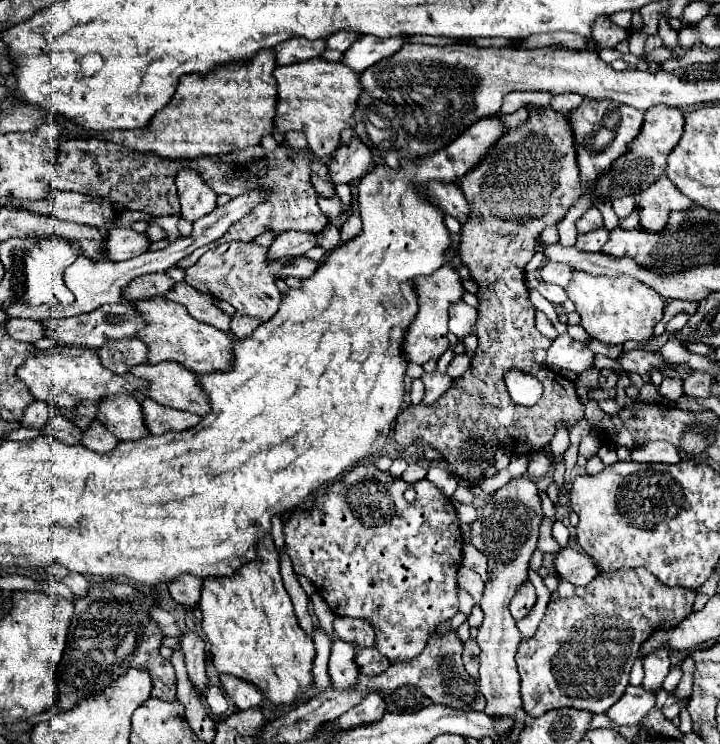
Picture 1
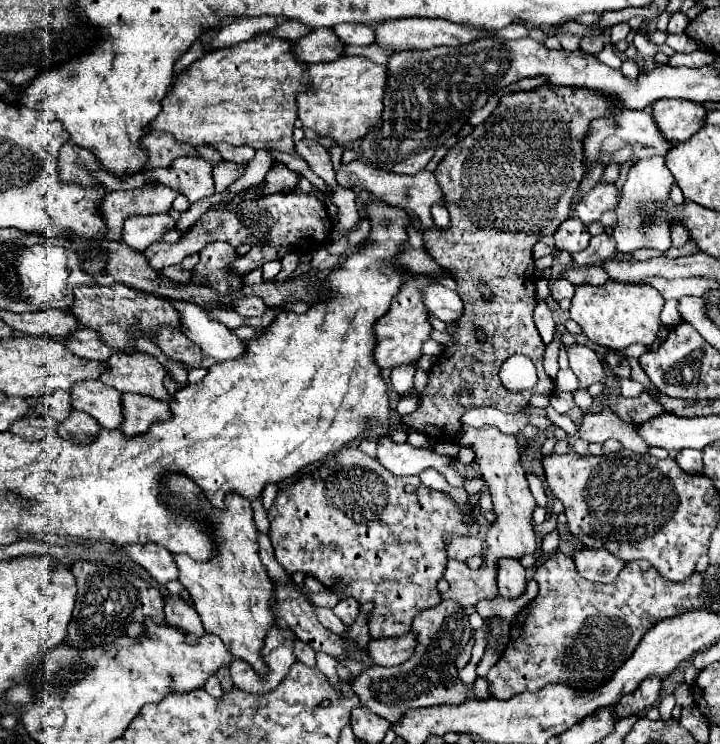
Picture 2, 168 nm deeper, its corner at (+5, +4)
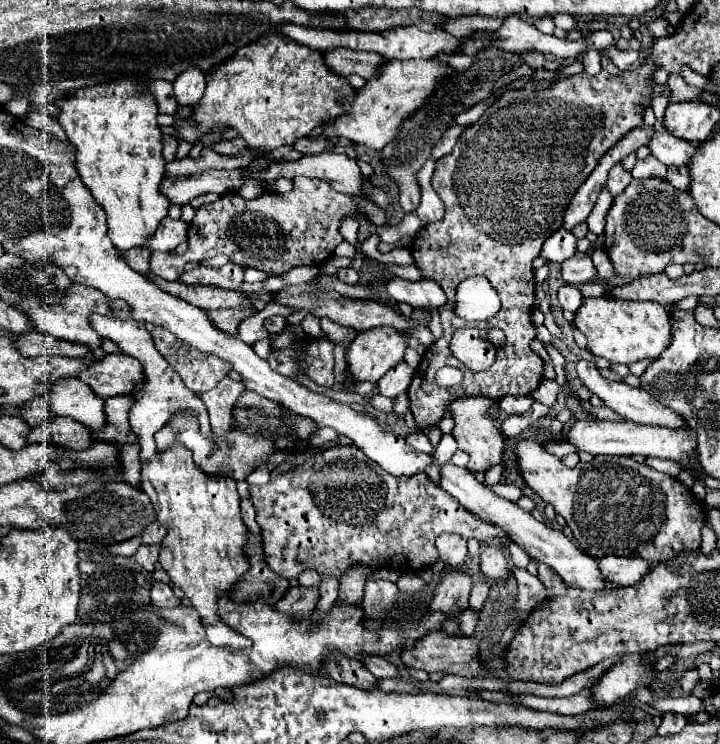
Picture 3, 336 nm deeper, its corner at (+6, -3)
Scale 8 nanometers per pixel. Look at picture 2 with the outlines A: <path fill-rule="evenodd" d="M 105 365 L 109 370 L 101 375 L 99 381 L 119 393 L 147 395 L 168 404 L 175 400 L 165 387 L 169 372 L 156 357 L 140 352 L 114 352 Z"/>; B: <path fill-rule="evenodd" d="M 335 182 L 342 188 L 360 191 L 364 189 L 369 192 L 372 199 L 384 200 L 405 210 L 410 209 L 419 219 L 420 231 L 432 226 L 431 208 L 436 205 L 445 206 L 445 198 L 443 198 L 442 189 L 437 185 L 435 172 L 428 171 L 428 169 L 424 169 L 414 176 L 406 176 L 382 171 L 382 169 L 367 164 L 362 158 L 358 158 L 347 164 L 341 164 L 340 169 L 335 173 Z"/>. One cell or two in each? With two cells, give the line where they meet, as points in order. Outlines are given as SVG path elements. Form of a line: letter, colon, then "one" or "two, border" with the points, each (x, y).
A: one
B: one

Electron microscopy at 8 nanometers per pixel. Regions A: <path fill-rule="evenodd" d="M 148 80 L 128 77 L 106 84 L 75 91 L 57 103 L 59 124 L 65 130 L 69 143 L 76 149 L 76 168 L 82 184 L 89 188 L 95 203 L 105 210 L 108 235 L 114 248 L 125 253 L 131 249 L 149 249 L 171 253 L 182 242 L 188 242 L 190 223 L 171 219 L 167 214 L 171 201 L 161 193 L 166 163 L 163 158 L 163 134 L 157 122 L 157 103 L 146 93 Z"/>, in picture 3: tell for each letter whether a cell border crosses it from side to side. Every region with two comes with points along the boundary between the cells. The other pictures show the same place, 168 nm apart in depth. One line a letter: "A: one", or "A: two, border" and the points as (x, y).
A: two, border (166, 217), (160, 222), (153, 235), (147, 241), (148, 248)

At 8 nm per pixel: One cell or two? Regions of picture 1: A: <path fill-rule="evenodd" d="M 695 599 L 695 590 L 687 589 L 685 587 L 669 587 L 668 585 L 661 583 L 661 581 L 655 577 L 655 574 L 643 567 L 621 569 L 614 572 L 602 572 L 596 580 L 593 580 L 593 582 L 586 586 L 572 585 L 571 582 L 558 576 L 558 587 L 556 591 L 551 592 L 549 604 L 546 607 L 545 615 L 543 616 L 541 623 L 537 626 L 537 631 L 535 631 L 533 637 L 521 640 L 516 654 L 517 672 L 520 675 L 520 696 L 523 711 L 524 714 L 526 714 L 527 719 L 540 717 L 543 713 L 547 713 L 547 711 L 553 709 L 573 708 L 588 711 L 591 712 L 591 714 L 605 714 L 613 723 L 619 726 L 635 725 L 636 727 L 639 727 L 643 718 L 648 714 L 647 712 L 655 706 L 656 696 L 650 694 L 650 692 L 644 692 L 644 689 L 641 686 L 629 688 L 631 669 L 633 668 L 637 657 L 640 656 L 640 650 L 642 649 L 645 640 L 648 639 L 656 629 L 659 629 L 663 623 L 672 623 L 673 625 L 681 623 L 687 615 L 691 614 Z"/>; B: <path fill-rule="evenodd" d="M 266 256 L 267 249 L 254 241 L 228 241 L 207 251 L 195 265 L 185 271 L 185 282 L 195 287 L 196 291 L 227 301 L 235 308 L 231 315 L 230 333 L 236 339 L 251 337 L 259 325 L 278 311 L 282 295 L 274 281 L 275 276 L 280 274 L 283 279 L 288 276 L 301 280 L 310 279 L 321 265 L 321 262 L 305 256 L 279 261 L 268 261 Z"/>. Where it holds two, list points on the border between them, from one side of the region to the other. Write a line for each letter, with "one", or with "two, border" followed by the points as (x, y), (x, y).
A: two, border (629, 688), (616, 701), (603, 713)
B: one

